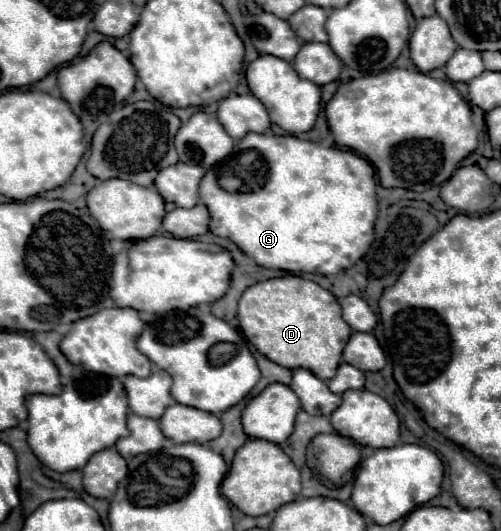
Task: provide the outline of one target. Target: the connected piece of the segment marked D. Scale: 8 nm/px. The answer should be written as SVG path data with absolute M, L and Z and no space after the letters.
M288 274L250 286L240 298L238 312L240 308L240 330L248 342L266 358L290 370L312 370L320 380L334 378L342 350L352 334L350 326L342 320L342 310L334 294L316 282Z

